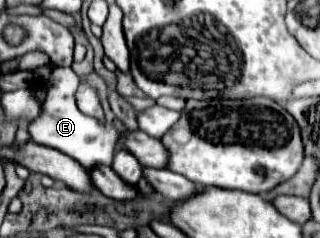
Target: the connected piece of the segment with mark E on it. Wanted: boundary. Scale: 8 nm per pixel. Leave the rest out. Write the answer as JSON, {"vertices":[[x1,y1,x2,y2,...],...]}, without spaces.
{"vertices":[[57,67,51,73,49,93,45,103,41,105,41,117,37,121,29,121,27,131,35,143,41,143,45,147,59,149,61,153,73,157,77,163,81,163,85,169,95,167,97,163,111,165,115,143,117,143,117,131,107,129,105,123,95,121,93,117,85,117,75,103,75,91,79,85,79,77,71,67]]}

